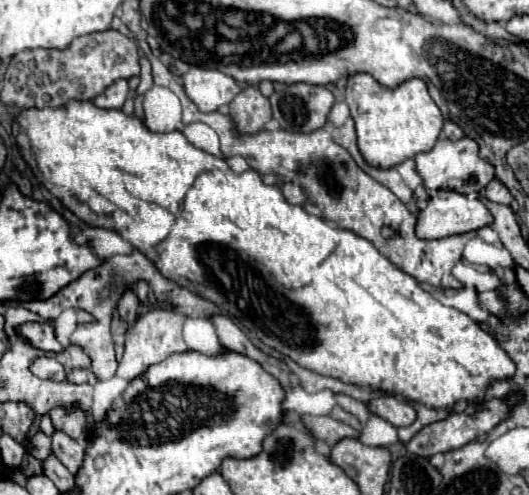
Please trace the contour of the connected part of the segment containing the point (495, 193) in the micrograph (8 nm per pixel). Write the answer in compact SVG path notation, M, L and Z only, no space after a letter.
M499 179L489 181L489 185L485 187L485 197L489 201L501 203L501 205L511 205L511 201L513 201L513 195L507 191L507 187Z

